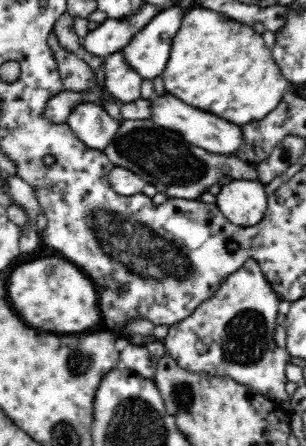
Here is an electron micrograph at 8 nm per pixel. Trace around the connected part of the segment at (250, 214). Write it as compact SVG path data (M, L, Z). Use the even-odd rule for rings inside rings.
M232 179L228 183L223 182L216 195L216 204L231 223L245 227L261 221L269 198L265 193L265 185L260 181Z

